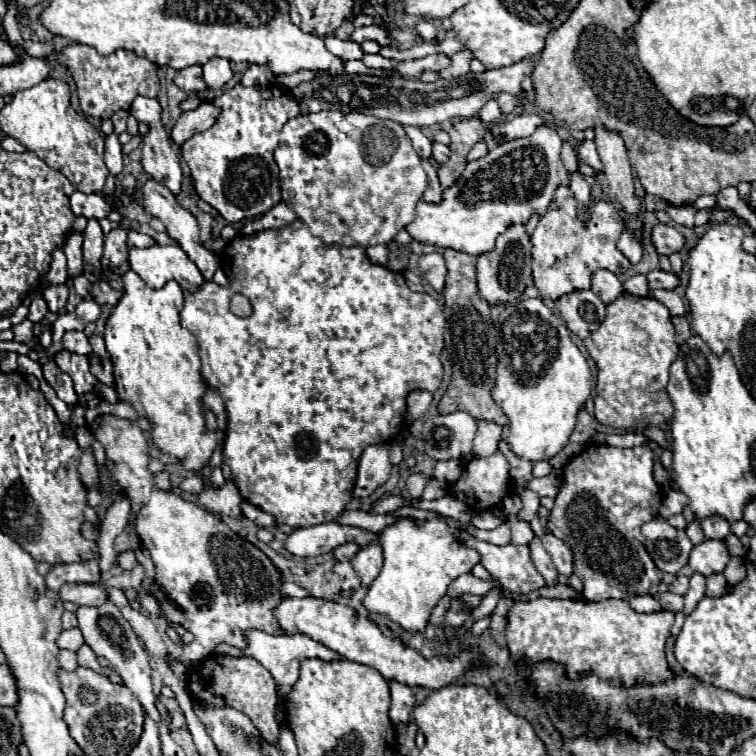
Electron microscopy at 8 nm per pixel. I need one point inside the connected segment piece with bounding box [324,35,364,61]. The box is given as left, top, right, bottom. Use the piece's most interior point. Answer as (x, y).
(347, 50)

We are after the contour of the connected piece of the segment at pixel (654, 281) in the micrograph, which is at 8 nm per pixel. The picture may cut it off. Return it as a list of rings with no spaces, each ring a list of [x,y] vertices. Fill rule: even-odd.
[[[654,269],[648,273],[648,283],[650,283],[650,289],[674,289],[680,285],[680,279],[676,273]]]

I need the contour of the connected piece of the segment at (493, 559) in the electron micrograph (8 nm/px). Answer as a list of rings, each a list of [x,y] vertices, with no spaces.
[[[460,529],[460,539],[468,543],[468,547],[476,549],[480,553],[480,563],[484,569],[498,579],[504,593],[514,595],[528,595],[530,591],[536,591],[544,587],[542,575],[536,571],[528,545],[492,545],[488,541],[480,541],[472,535],[468,535],[464,529]]]

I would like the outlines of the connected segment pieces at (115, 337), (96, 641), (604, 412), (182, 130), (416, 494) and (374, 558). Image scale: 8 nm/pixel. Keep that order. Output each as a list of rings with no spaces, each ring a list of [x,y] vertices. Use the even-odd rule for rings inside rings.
[[[126,271],[122,275],[122,281],[126,293],[120,299],[120,303],[112,309],[104,329],[106,351],[114,363],[116,393],[120,401],[132,405],[140,417],[146,417],[150,421],[152,443],[162,453],[180,459],[184,469],[198,473],[202,467],[208,465],[214,449],[222,443],[224,431],[206,431],[204,403],[202,403],[206,383],[200,373],[198,343],[188,329],[180,327],[180,309],[184,303],[182,289],[176,281],[168,281],[162,289],[148,289],[148,285],[134,271]]]
[[[106,601],[102,607],[80,607],[76,615],[78,615],[78,627],[84,635],[84,641],[90,645],[90,649],[96,655],[108,659],[108,663],[112,663],[112,669],[120,675],[122,683],[136,695],[136,699],[144,707],[146,715],[152,717],[156,723],[160,723],[162,715],[156,707],[156,697],[154,697],[154,691],[152,691],[150,665],[148,665],[150,659],[148,659],[146,649],[140,643],[138,635],[132,631],[130,623],[122,617],[120,609],[112,601]]]
[[[630,293],[618,295],[616,301],[606,305],[606,319],[600,327],[584,339],[584,345],[598,367],[596,379],[596,399],[594,399],[594,415],[602,425],[614,429],[626,429],[634,433],[642,433],[646,427],[654,425],[662,431],[668,429],[668,421],[674,413],[672,401],[666,393],[668,385],[668,369],[676,359],[676,331],[672,325],[672,315],[664,303],[654,297],[636,297]]]
[[[200,103],[198,109],[182,113],[178,123],[172,129],[172,139],[176,143],[188,141],[194,133],[206,131],[216,121],[216,115],[220,115],[218,107],[212,107],[212,103]]]
[[[412,473],[412,475],[408,477],[406,487],[408,487],[408,493],[410,493],[412,499],[420,499],[426,481],[428,481],[428,477],[424,477],[424,475],[420,475],[420,473]]]
[[[372,543],[368,547],[362,547],[354,557],[352,557],[352,567],[358,573],[360,581],[364,587],[370,587],[370,583],[376,579],[380,573],[380,563],[382,563],[382,551],[378,543]]]

